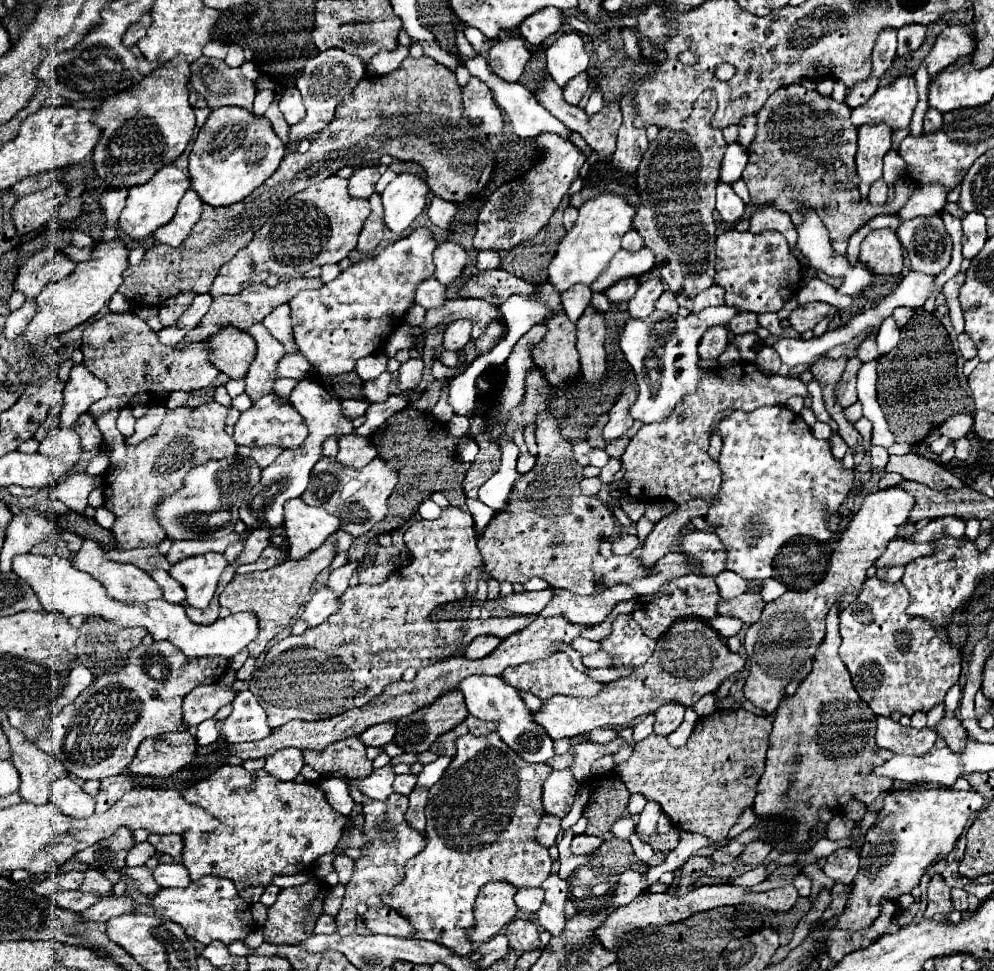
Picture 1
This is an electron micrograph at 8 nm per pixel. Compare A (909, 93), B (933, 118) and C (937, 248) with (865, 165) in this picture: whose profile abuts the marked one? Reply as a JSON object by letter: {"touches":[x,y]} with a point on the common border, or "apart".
{"A":{"touches":[878,122]},"B":"apart","C":"apart"}

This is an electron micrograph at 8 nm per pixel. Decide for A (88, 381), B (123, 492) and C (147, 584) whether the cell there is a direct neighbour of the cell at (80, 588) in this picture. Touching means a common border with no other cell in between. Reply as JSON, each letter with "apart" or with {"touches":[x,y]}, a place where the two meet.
{"A":"apart","B":"apart","C":{"touches":[106,590]}}

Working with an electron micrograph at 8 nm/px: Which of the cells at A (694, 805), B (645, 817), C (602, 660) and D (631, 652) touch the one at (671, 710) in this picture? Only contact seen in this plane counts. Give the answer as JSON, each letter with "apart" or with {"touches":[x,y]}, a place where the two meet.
{"A":{"touches":[660,735]},"B":"apart","C":"apart","D":"apart"}

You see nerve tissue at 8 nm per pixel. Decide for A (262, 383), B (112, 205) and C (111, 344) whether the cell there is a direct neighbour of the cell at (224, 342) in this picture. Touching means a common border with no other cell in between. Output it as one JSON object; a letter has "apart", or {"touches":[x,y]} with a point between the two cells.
{"A":{"touches":[256,352]},"B":"apart","C":{"touches":[209,358]}}

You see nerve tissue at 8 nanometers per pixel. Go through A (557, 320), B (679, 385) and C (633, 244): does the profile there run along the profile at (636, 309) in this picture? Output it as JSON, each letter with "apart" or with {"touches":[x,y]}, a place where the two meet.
{"A":"apart","B":{"touches":[642,318]},"C":"apart"}

